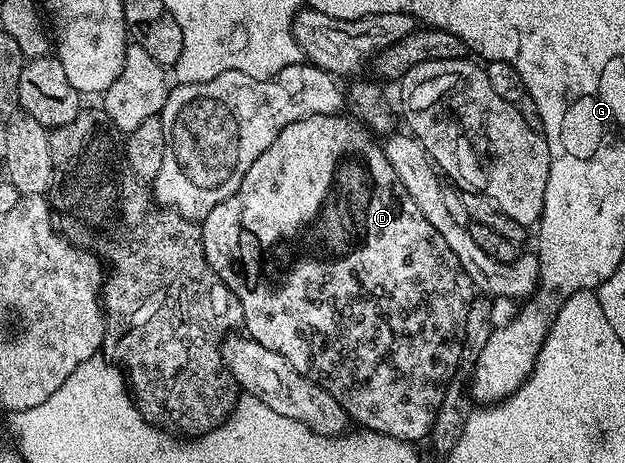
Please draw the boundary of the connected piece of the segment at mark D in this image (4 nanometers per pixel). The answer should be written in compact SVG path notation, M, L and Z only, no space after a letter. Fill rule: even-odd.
M317 114L285 126L281 134L277 134L273 146L269 146L269 150L265 150L265 154L261 154L253 166L249 166L239 189L225 198L225 202L213 206L211 213L203 217L201 227L205 258L221 282L225 282L225 286L241 302L243 324L250 339L281 354L281 358L285 358L285 362L289 362L297 374L309 378L314 384L320 384L325 391L333 394L333 398L337 398L337 402L347 411L348 417L354 423L355 420L359 423L356 425L360 429L408 442L426 441L431 435L445 390L456 379L459 370L465 318L473 299L473 285L461 262L457 262L453 250L445 246L445 238L433 230L425 214L421 214L413 198L409 198L376 137L358 119L350 118L347 114Z

